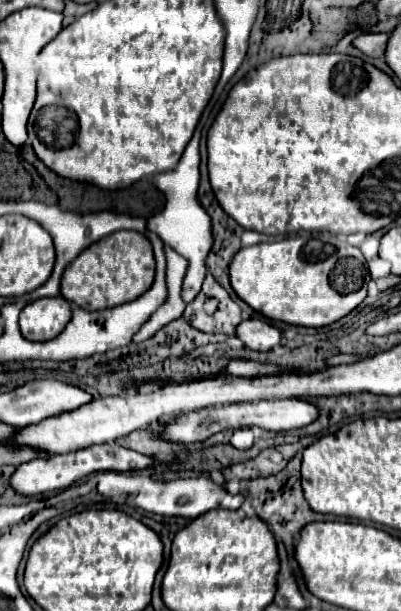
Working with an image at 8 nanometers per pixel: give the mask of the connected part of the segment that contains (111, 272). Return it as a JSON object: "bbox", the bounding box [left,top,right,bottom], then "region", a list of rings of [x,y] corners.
{"bbox":[60,231,156,311],"region":[[[116,231],[98,243],[92,243],[78,259],[74,259],[64,275],[60,285],[60,295],[86,311],[110,309],[138,299],[154,281],[156,259],[152,253],[152,243],[146,235],[136,231]]]}

